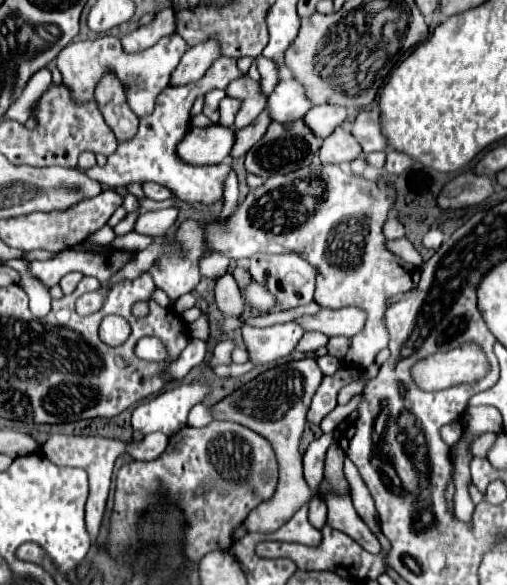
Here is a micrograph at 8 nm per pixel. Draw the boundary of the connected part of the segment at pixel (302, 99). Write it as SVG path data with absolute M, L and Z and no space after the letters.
M288 77L278 83L278 87L268 97L268 115L272 121L278 123L290 123L296 119L302 119L306 111L312 107L312 103L302 93L302 85Z

